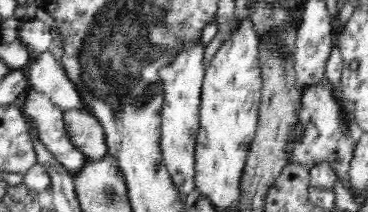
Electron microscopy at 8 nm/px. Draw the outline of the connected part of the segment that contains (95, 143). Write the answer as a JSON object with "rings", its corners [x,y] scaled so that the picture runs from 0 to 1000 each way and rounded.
{"rings":[[[223,514],[171,524],[171,571],[185,613],[190,665],[217,722],[245,759],[266,764],[293,736],[288,637],[272,571]]]}

